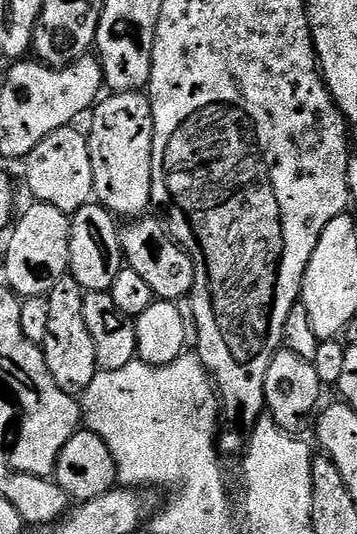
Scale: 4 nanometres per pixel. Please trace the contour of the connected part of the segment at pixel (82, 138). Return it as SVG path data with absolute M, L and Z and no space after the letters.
M74 125L63 126L57 132L49 132L33 152L25 159L27 186L35 202L44 202L68 216L92 201L95 193L93 184L93 160L89 160L87 135Z

